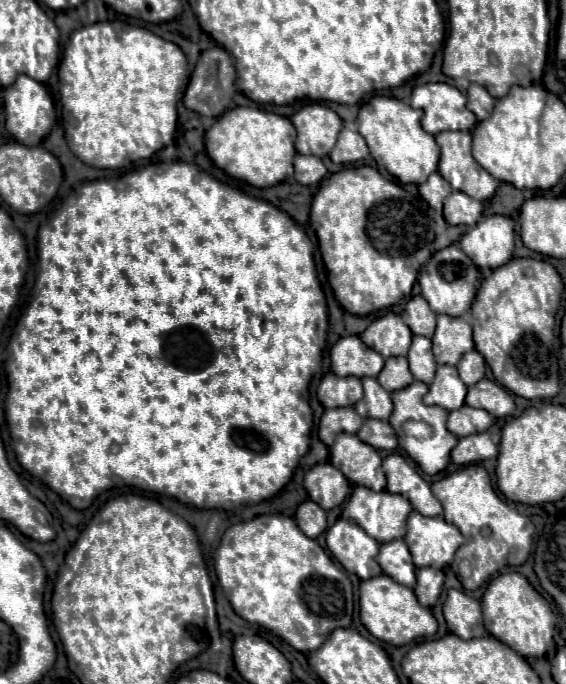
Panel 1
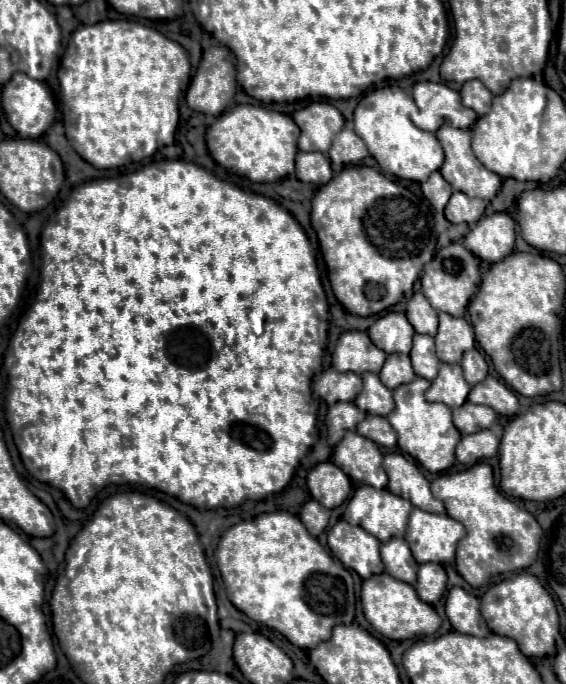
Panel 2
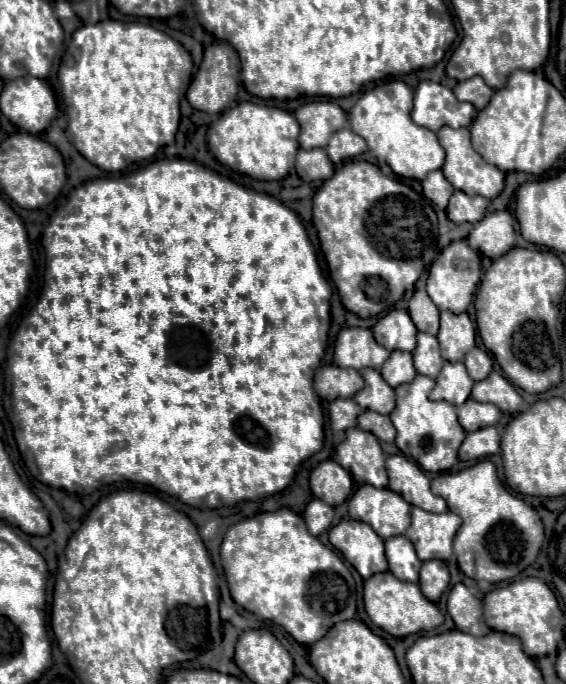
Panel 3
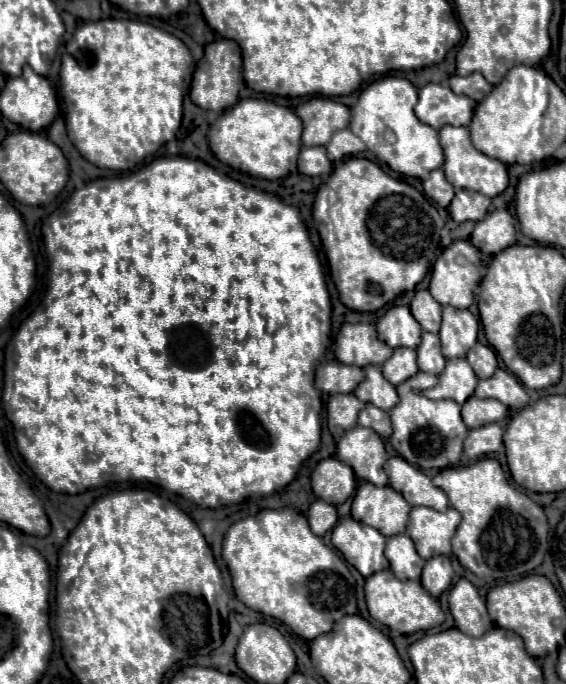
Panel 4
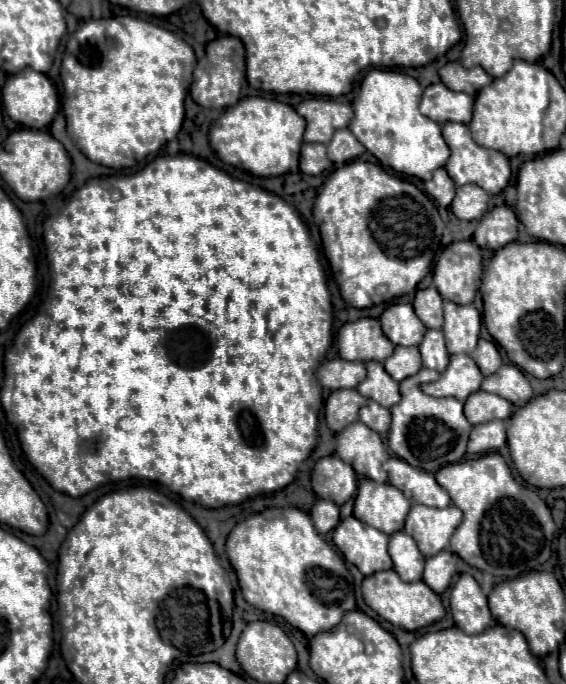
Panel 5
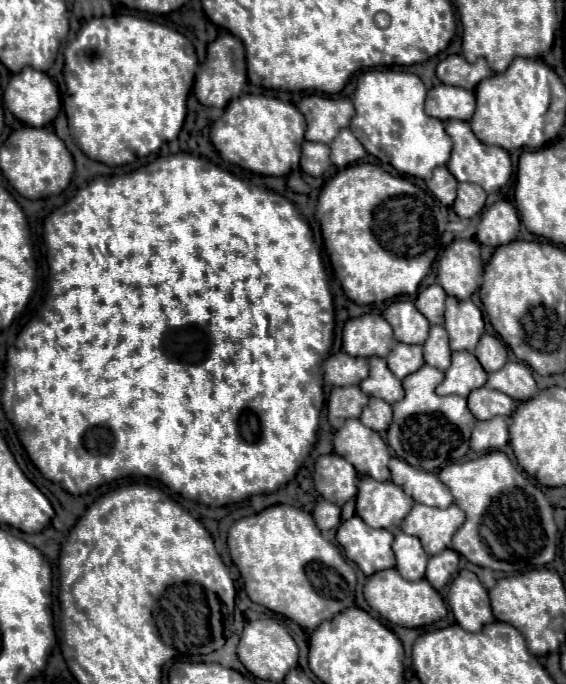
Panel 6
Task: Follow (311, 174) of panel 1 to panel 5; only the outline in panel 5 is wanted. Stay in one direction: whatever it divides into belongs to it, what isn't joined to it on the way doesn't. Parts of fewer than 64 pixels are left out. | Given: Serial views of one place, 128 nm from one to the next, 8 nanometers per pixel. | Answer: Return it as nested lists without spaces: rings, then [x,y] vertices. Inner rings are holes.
[[[302,144],[300,152],[300,170],[304,174],[322,174],[324,170],[330,170],[330,160],[326,156],[324,144]]]

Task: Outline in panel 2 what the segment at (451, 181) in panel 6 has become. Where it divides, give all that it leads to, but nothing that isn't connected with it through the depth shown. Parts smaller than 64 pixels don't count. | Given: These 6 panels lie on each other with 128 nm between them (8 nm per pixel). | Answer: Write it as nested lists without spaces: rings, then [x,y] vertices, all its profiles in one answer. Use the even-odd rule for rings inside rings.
[[[434,172],[424,184],[422,184],[422,194],[428,198],[428,202],[438,210],[442,212],[446,202],[450,200],[452,196],[452,188],[450,184],[440,176],[440,172]]]

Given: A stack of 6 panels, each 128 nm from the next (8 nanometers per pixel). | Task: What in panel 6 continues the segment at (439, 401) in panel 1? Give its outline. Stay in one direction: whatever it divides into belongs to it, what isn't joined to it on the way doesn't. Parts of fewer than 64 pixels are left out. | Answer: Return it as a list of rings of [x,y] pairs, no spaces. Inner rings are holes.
[[[454,352],[452,364],[446,370],[442,384],[436,386],[436,392],[440,396],[458,394],[466,398],[472,390],[484,386],[486,380],[488,380],[488,374],[484,372],[484,368],[480,368],[480,362],[474,358],[474,354]]]

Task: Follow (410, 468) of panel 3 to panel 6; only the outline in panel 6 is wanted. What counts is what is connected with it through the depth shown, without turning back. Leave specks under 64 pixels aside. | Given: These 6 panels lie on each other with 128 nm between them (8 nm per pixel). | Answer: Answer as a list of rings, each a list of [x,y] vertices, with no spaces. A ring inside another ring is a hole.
[[[400,458],[390,460],[390,472],[392,472],[392,482],[398,484],[400,488],[404,488],[404,492],[420,504],[448,508],[454,502],[452,494],[438,480],[436,474],[418,470]]]

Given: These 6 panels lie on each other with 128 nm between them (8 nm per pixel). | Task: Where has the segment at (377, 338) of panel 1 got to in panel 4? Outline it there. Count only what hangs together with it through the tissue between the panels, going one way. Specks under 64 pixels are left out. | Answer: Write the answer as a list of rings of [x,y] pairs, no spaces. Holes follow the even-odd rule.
[[[392,306],[376,324],[380,340],[390,348],[418,348],[422,328],[408,306]]]

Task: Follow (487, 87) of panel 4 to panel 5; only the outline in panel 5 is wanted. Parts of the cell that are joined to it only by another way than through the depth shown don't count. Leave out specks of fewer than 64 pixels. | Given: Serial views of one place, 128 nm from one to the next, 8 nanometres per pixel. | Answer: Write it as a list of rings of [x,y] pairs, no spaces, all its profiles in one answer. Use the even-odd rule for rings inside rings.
[[[450,62],[440,70],[442,82],[452,88],[454,92],[468,92],[470,96],[476,96],[480,88],[488,86],[492,78],[484,72],[484,68],[464,68],[460,62]]]

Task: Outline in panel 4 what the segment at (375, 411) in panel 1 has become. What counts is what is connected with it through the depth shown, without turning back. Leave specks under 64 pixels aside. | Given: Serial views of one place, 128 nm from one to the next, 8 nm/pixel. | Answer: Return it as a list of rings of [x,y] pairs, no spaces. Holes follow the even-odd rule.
[[[368,366],[364,368],[366,380],[354,390],[354,394],[362,402],[370,402],[382,410],[390,410],[392,406],[398,404],[398,394],[396,388],[382,376],[380,366]]]

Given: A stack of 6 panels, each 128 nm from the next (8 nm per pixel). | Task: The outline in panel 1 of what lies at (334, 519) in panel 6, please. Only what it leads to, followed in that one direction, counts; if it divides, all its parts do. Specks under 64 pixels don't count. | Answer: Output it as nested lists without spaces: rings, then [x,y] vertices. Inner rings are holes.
[[[306,500],[296,510],[296,524],[308,538],[316,538],[326,530],[326,512],[312,500]]]

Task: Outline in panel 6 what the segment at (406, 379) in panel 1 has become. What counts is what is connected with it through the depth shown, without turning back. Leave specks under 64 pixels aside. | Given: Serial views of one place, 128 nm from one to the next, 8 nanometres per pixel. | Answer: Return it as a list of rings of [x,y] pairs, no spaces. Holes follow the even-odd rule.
[[[398,342],[392,348],[392,352],[388,354],[386,362],[388,362],[388,368],[394,372],[394,376],[402,380],[408,374],[416,372],[424,364],[422,346],[410,346],[410,344],[400,344]]]

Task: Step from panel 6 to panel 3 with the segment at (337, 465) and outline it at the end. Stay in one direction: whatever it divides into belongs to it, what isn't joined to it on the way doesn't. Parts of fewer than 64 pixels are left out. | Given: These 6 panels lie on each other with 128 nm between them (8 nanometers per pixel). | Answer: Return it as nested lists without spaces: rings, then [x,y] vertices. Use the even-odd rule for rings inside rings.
[[[326,460],[312,470],[310,488],[316,498],[338,506],[352,494],[352,476],[334,460]]]

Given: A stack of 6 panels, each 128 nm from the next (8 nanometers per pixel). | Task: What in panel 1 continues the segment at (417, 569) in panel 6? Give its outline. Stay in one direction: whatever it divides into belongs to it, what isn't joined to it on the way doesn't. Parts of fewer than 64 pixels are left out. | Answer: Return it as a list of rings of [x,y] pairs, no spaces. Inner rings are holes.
[[[392,540],[386,544],[380,544],[380,552],[376,556],[378,564],[382,566],[382,572],[396,580],[398,584],[404,584],[408,588],[414,588],[416,584],[416,566],[412,564],[412,556],[404,540]]]

